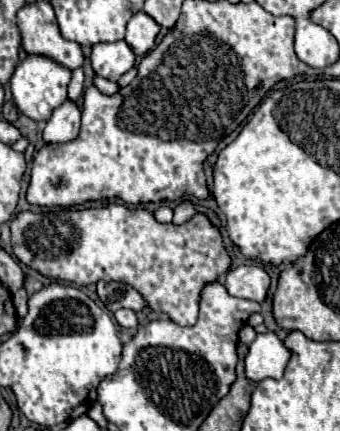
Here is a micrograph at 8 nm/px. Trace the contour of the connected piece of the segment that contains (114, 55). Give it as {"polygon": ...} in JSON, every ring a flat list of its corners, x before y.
{"polygon":[[124,40,100,42,100,44,92,46,90,62,92,62,92,68,98,76,118,82,118,78,134,66,136,56]]}

